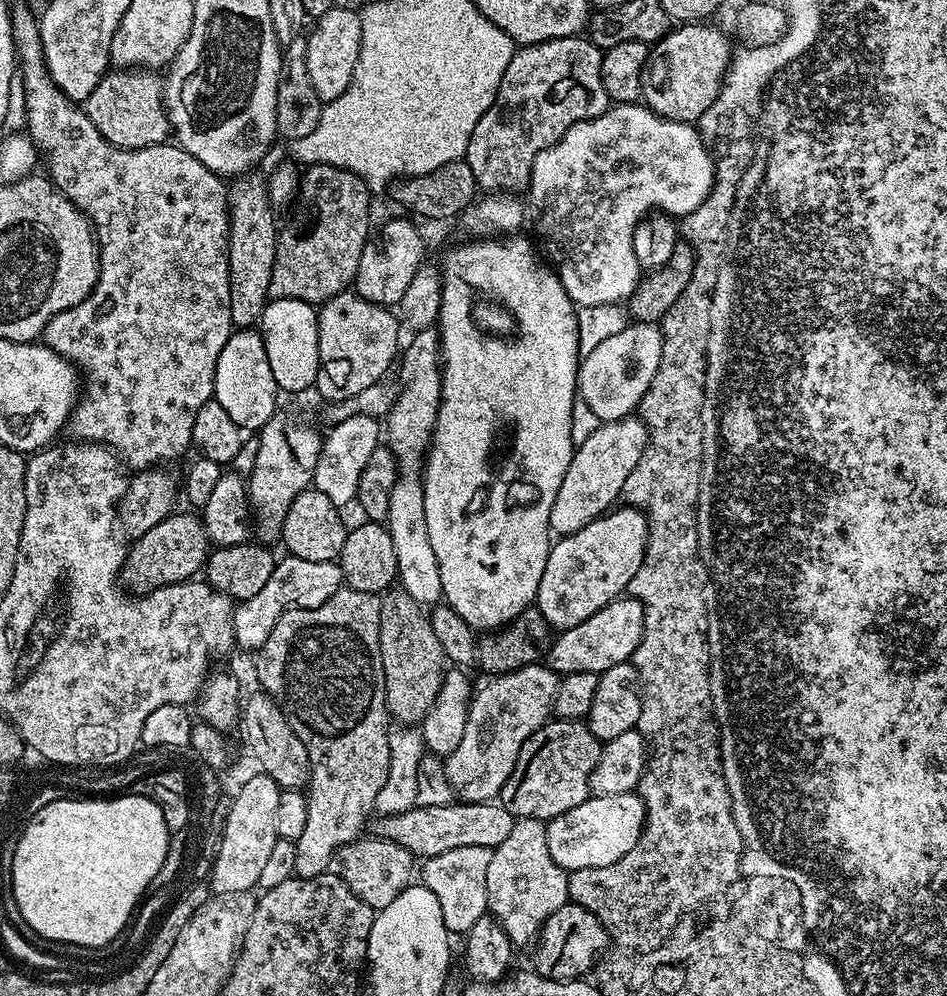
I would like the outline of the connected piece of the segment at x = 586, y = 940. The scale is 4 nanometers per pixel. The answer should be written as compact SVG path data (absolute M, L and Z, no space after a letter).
M563 904L561 908L554 910L554 914L550 914L550 918L546 918L534 941L534 971L537 976L545 976L551 980L579 980L593 971L594 965L609 944L608 931L594 913L586 910L583 904Z

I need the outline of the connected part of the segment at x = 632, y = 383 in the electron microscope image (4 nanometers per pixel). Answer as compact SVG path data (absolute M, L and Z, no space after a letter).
M632 322L628 327L622 330L622 334L613 334L611 338L606 338L606 342L602 342L594 350L590 350L590 354L586 354L580 361L580 368L576 371L576 390L579 399L586 402L586 406L590 406L590 410L594 410L594 414L598 414L601 422L610 420L622 420L626 416L633 415L639 409L642 398L646 394L646 390L650 390L650 382L654 382L654 374L658 374L658 366L662 358L662 342L664 341L664 334L661 325L656 322Z

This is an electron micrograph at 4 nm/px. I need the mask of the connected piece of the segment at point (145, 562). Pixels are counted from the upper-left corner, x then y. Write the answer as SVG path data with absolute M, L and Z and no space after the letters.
M191 511L188 512L172 512L152 530L147 530L146 534L131 541L128 559L124 561L124 568L119 575L127 591L133 594L152 592L164 585L191 580L203 569L210 551L208 535L203 519Z

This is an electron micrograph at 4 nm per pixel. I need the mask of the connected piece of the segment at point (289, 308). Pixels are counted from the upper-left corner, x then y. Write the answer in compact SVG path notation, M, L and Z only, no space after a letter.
M269 299L258 321L260 337L270 358L270 370L281 393L304 392L311 389L318 374L318 312L302 300Z

